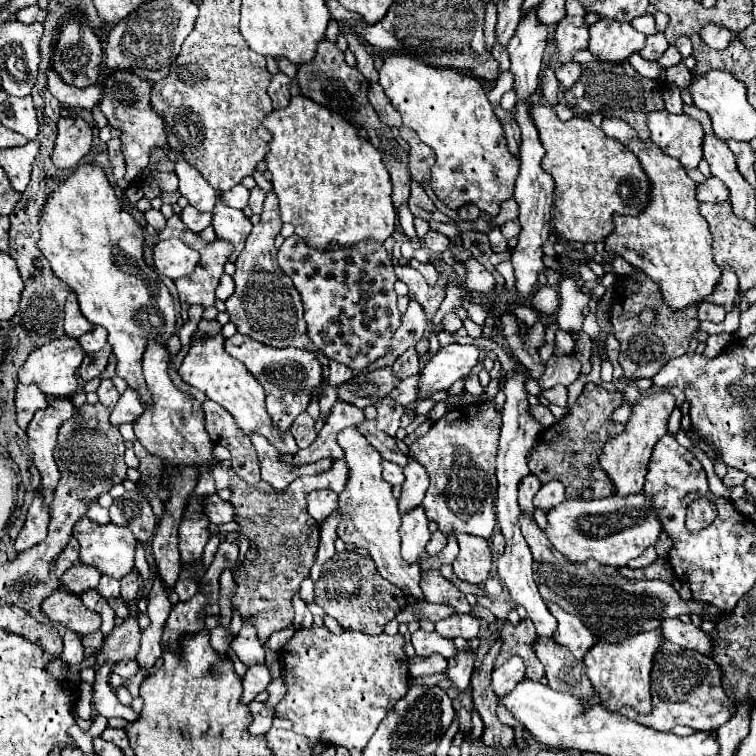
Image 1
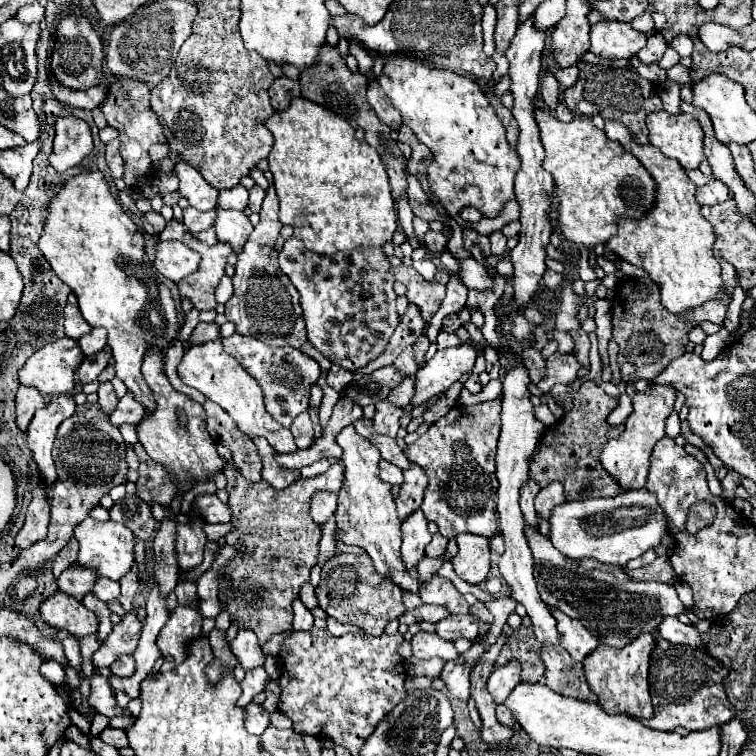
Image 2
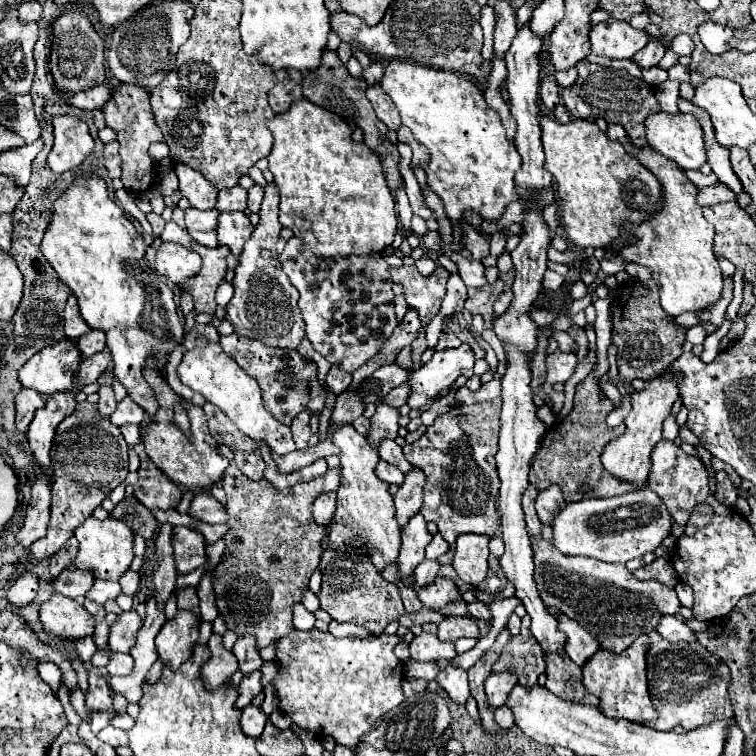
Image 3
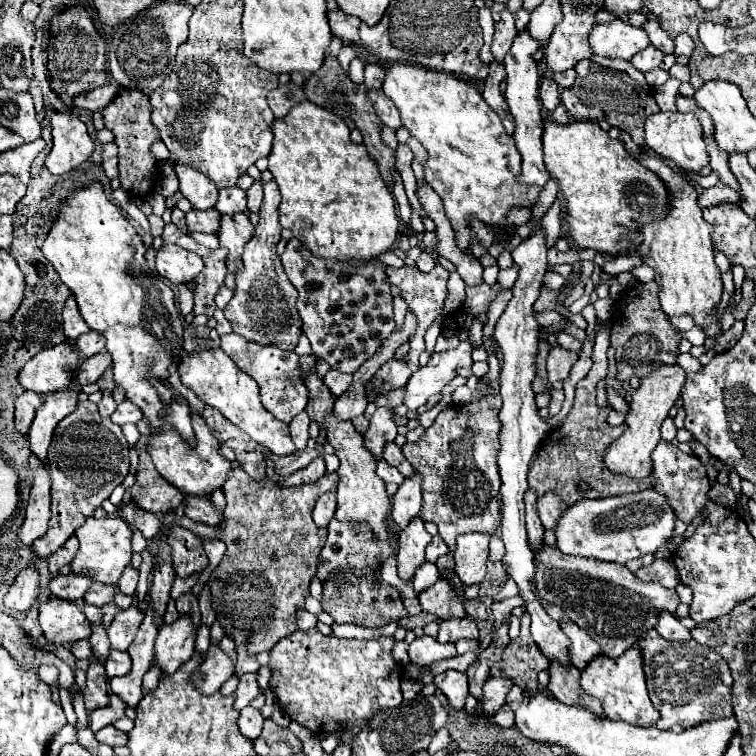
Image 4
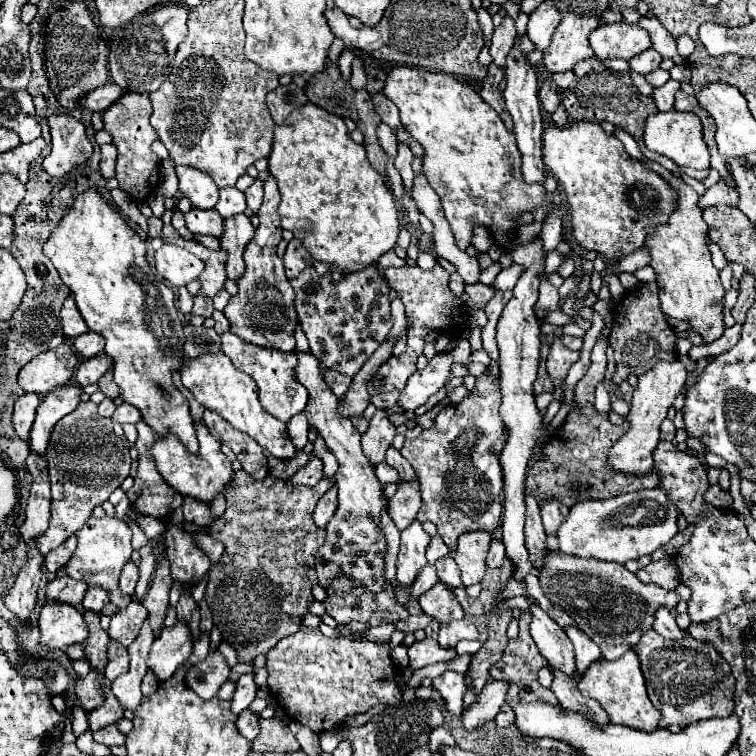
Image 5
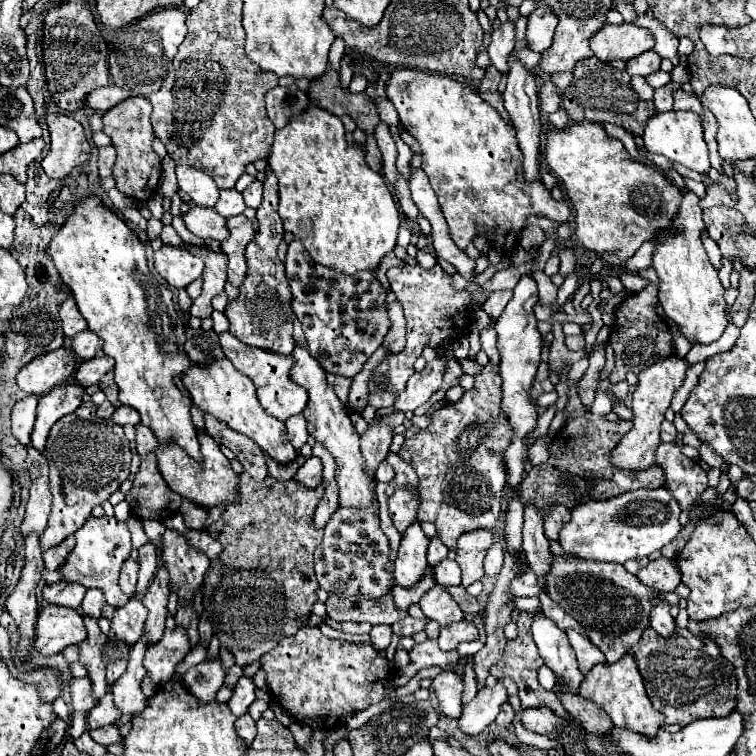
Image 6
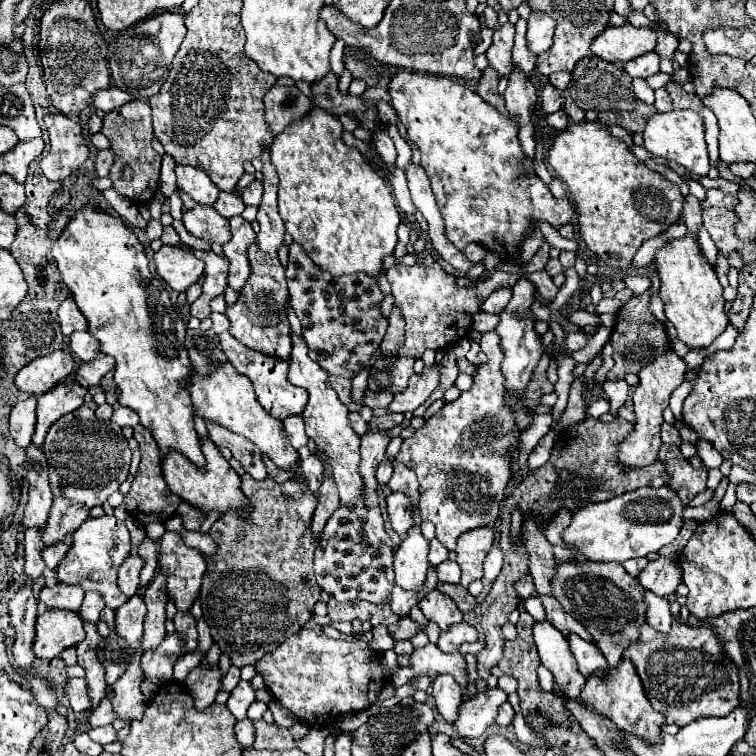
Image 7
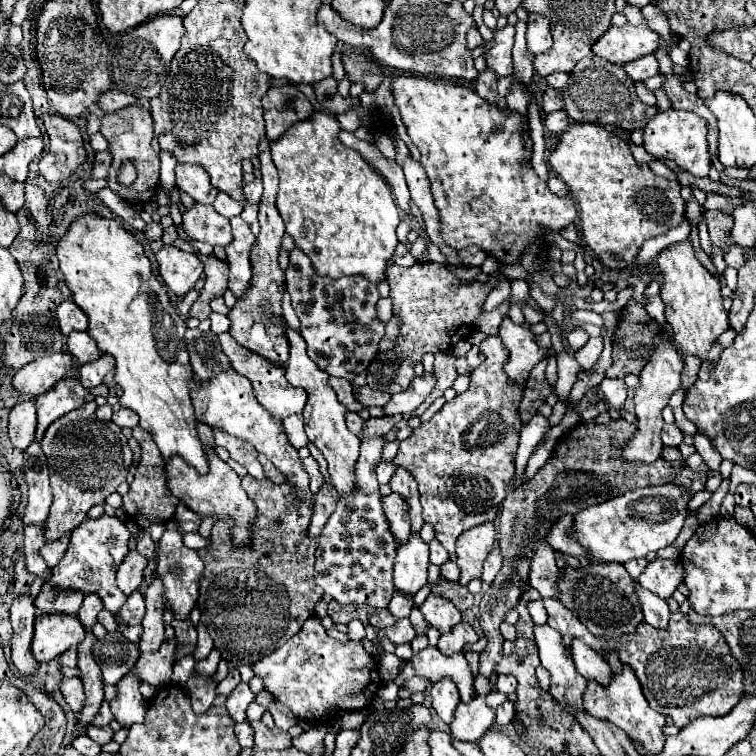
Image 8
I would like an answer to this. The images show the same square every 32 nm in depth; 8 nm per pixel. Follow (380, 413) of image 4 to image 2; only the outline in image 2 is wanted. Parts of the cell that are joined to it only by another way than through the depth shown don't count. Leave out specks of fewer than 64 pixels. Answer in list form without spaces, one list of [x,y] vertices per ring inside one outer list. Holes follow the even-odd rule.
[[[380,400],[375,404],[376,416],[374,416],[374,430],[378,434],[386,434],[390,438],[396,438],[396,432],[400,428],[400,416],[404,410],[400,406],[392,406],[390,400]]]

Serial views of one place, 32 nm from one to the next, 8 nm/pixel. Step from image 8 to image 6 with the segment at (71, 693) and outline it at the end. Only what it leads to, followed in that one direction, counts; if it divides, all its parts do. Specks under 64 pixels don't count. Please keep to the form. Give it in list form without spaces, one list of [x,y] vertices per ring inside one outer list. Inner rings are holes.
[[[74,678],[70,682],[70,692],[72,692],[72,708],[78,712],[88,714],[100,700],[92,696],[92,680],[90,678]]]

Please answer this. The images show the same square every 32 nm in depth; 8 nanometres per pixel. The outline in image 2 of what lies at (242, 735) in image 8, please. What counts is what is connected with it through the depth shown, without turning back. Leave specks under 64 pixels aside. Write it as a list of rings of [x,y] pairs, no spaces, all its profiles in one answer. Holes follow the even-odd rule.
[[[256,702],[248,704],[246,706],[246,728],[248,728],[248,732],[260,736],[268,726],[270,726],[270,712],[266,712],[262,704],[256,704]]]

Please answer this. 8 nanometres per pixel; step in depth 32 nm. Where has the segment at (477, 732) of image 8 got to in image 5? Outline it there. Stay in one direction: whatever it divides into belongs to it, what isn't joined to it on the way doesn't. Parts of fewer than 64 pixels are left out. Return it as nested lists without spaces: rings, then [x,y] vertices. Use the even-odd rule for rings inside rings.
[[[492,680],[484,686],[480,696],[476,696],[472,708],[466,708],[462,714],[462,722],[466,730],[476,730],[482,724],[494,720],[494,716],[500,712],[500,706],[506,702],[508,682],[504,680]]]

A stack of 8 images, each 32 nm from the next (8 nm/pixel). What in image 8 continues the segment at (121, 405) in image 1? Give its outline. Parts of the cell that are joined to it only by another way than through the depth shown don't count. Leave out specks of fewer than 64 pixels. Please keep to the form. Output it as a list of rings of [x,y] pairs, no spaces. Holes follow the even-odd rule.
[[[120,408],[118,412],[114,412],[114,416],[112,416],[112,422],[116,422],[120,428],[124,428],[124,426],[128,426],[128,428],[134,428],[134,426],[138,424],[138,416],[136,416],[136,412],[132,412],[132,410]]]

